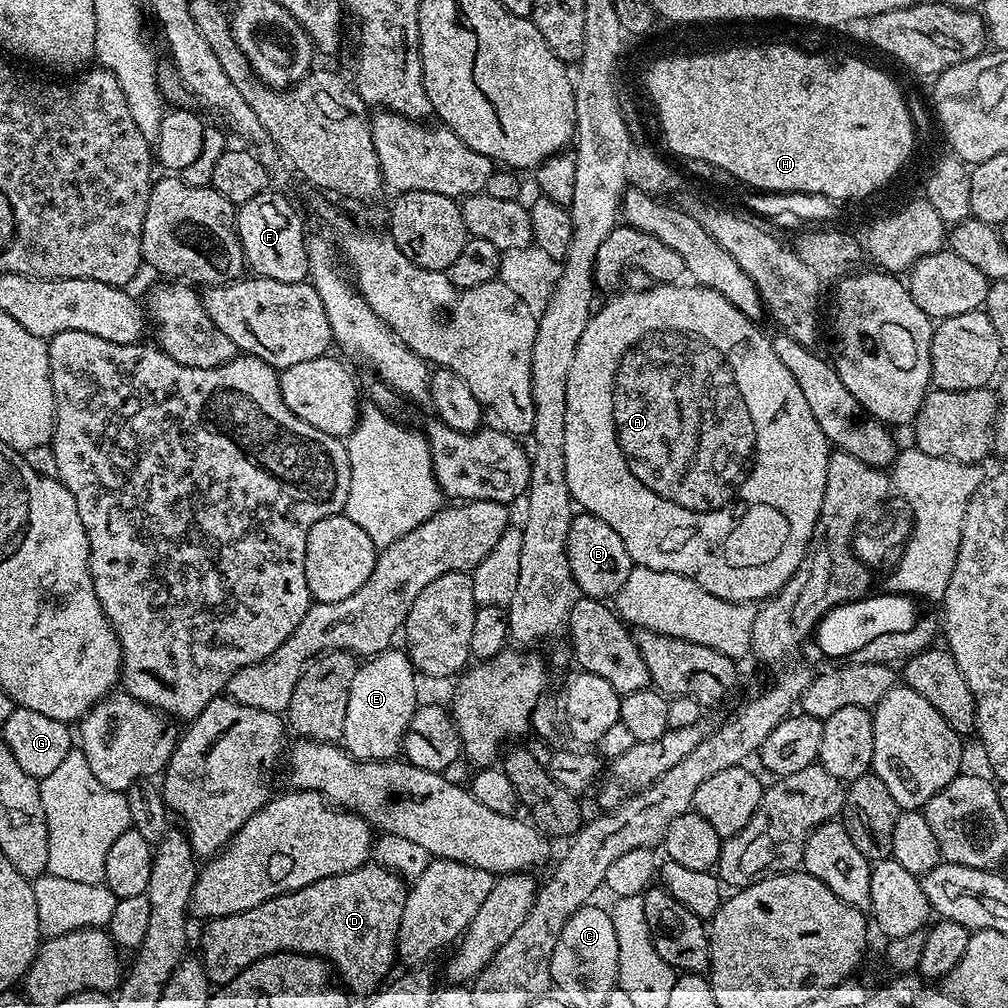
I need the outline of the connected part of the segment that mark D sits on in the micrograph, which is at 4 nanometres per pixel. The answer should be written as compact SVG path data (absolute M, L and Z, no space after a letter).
M369 862L349 872L322 878L310 886L302 886L302 890L270 898L262 902L262 906L254 906L254 910L242 910L238 914L207 921L203 925L204 937L200 940L198 959L204 966L209 985L223 986L242 974L246 966L272 956L275 952L300 952L303 956L319 956L333 969L340 968L340 976L345 984L343 987L349 993L357 992L360 998L364 998L377 991L389 979L388 971L391 970L392 963L397 963L396 939L407 897L405 881L389 868Z

